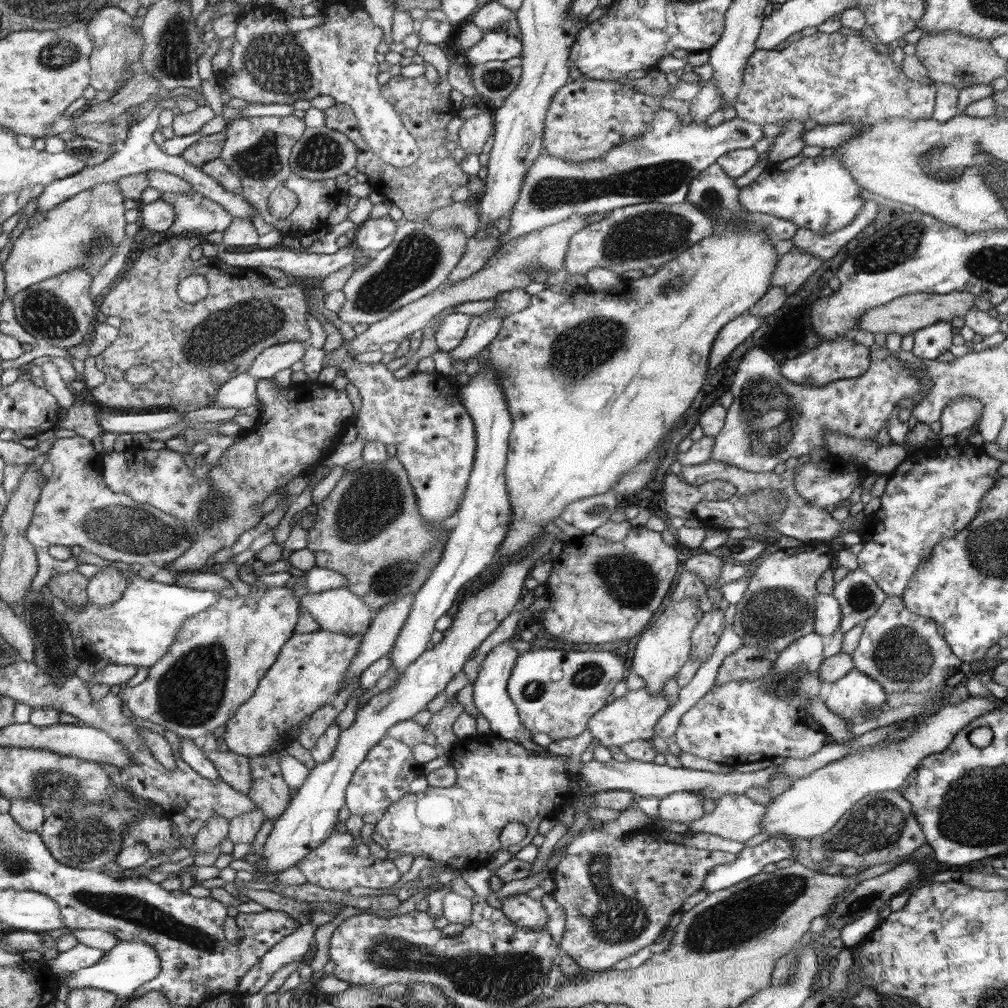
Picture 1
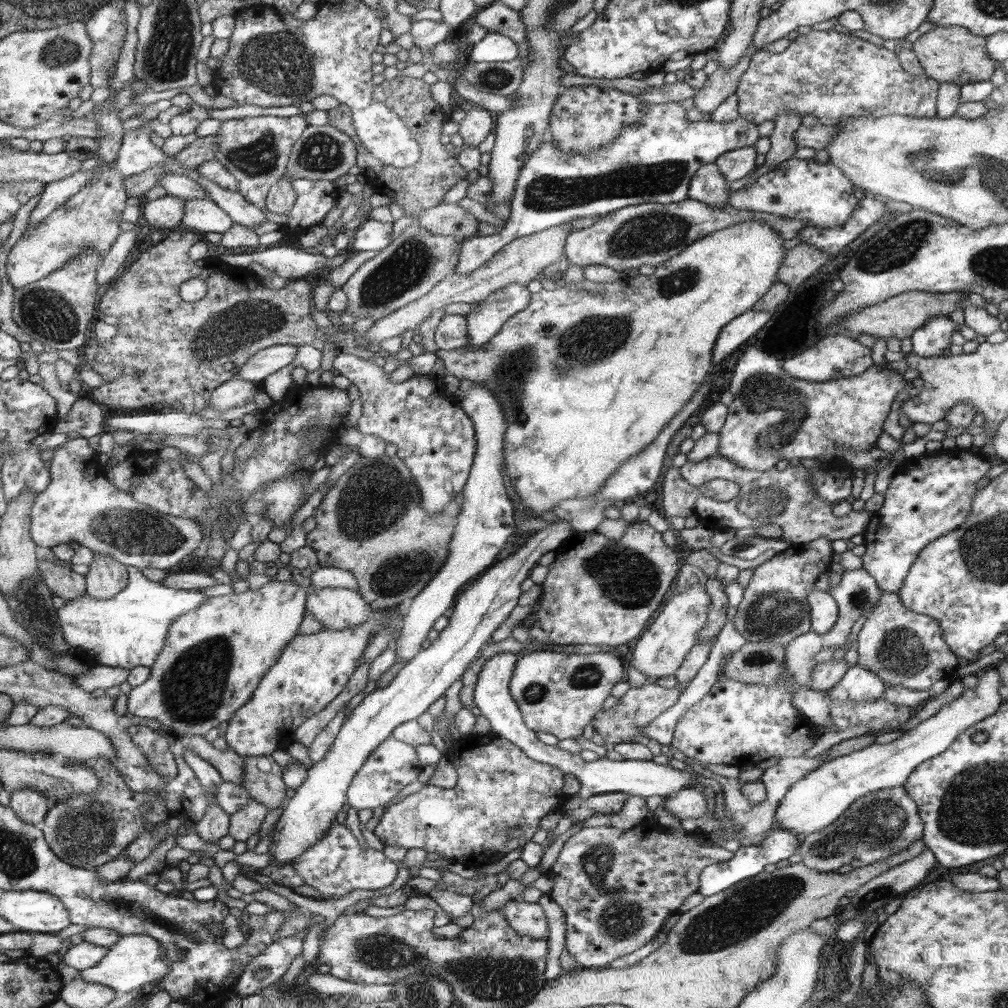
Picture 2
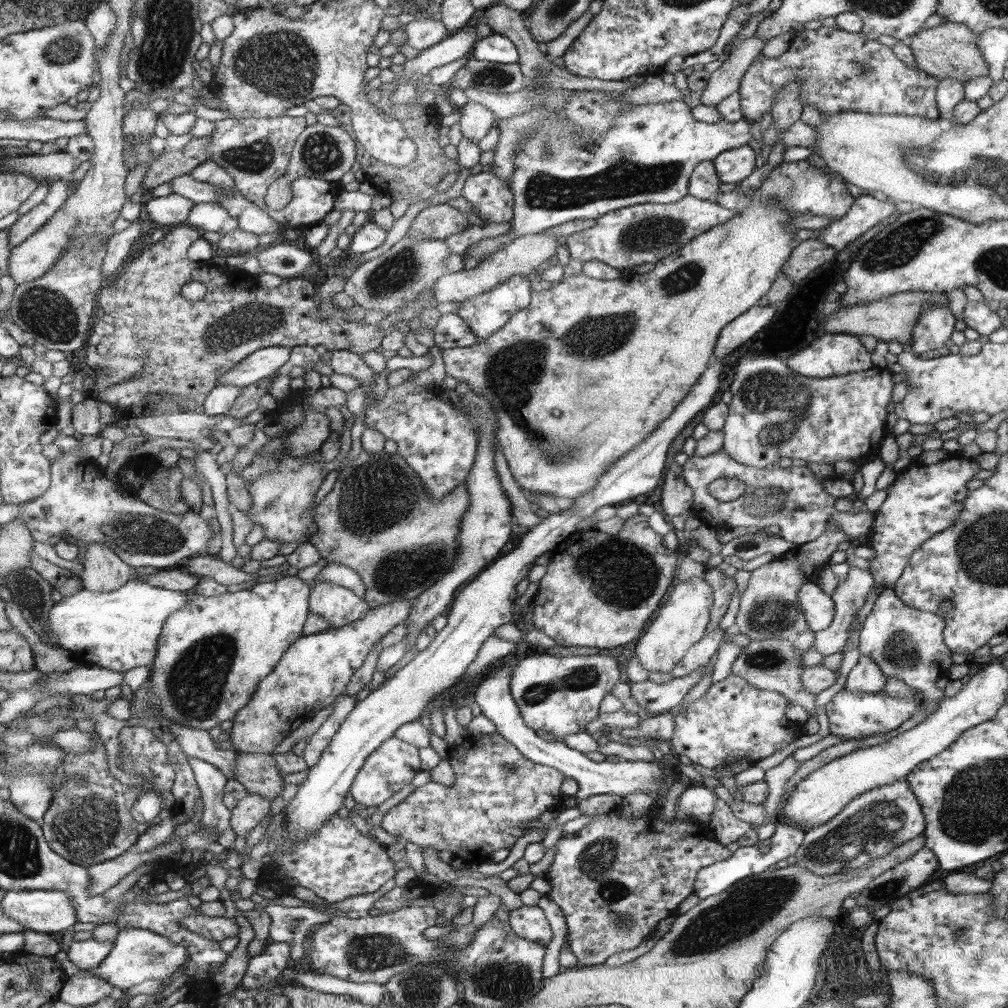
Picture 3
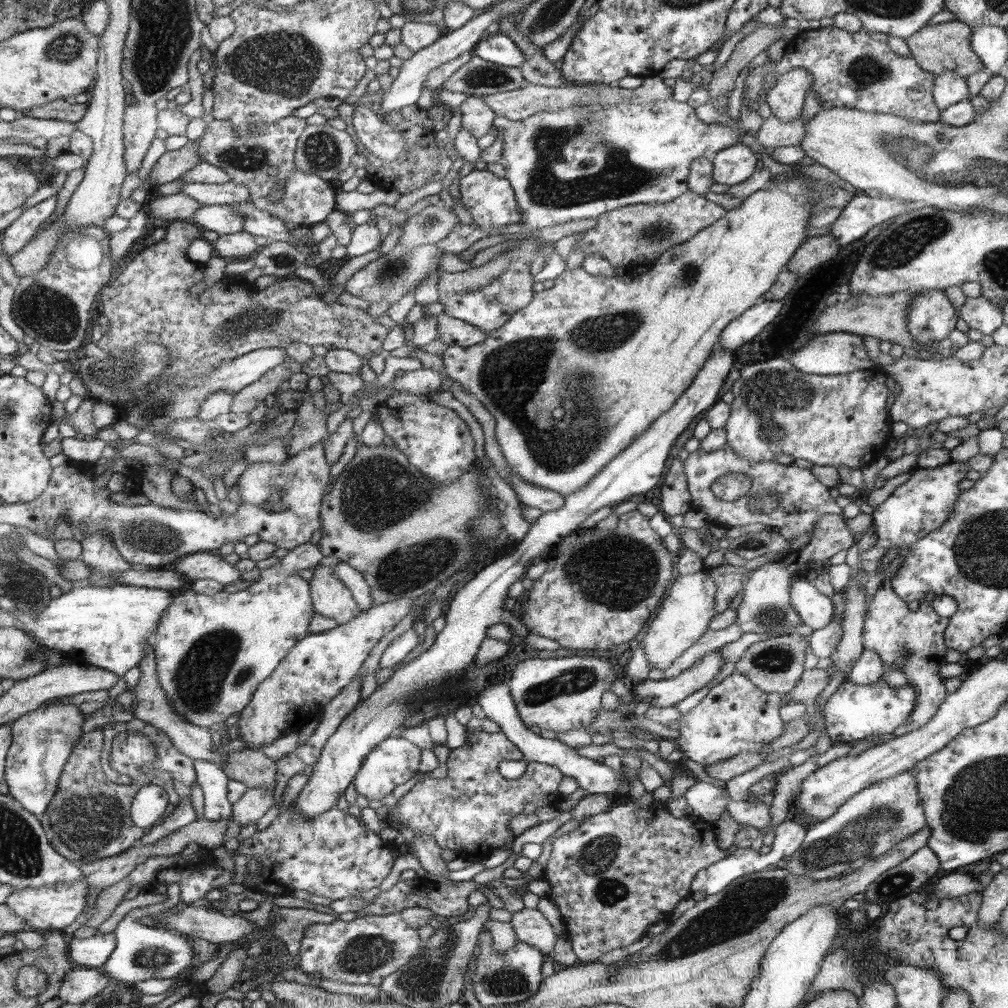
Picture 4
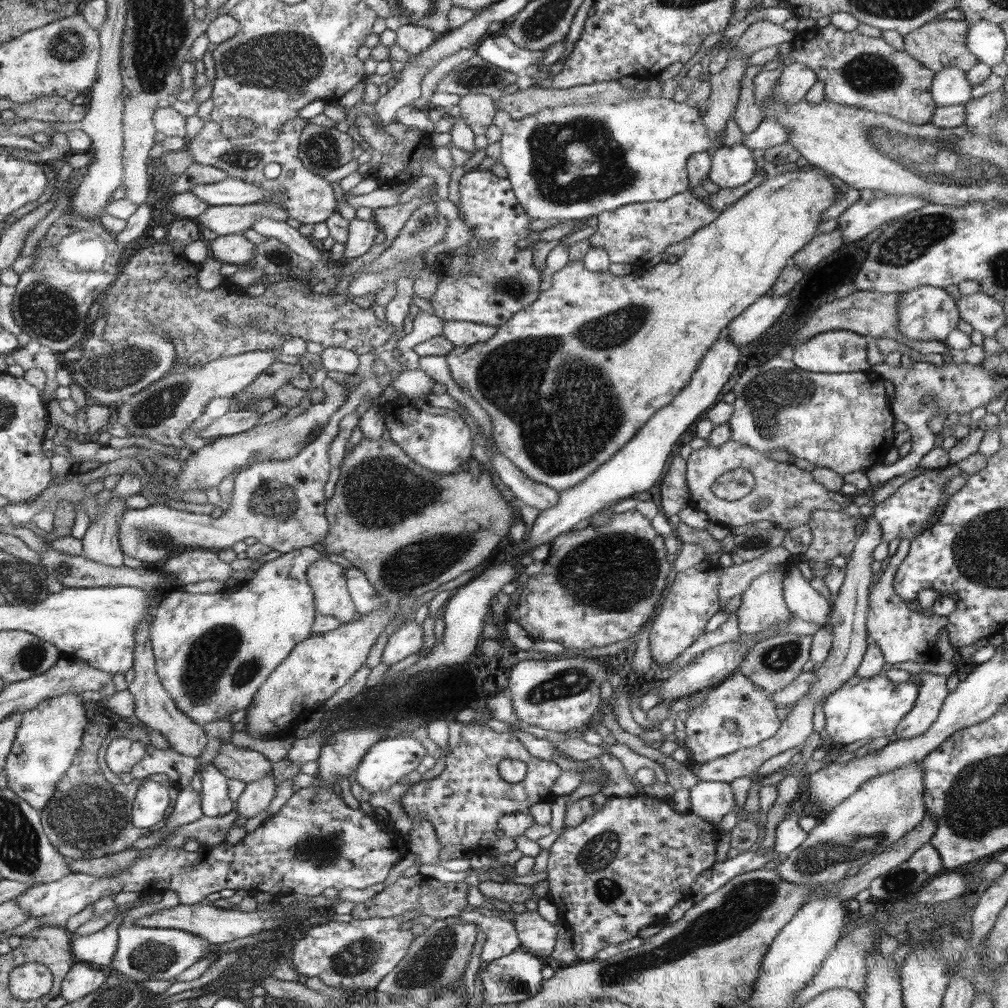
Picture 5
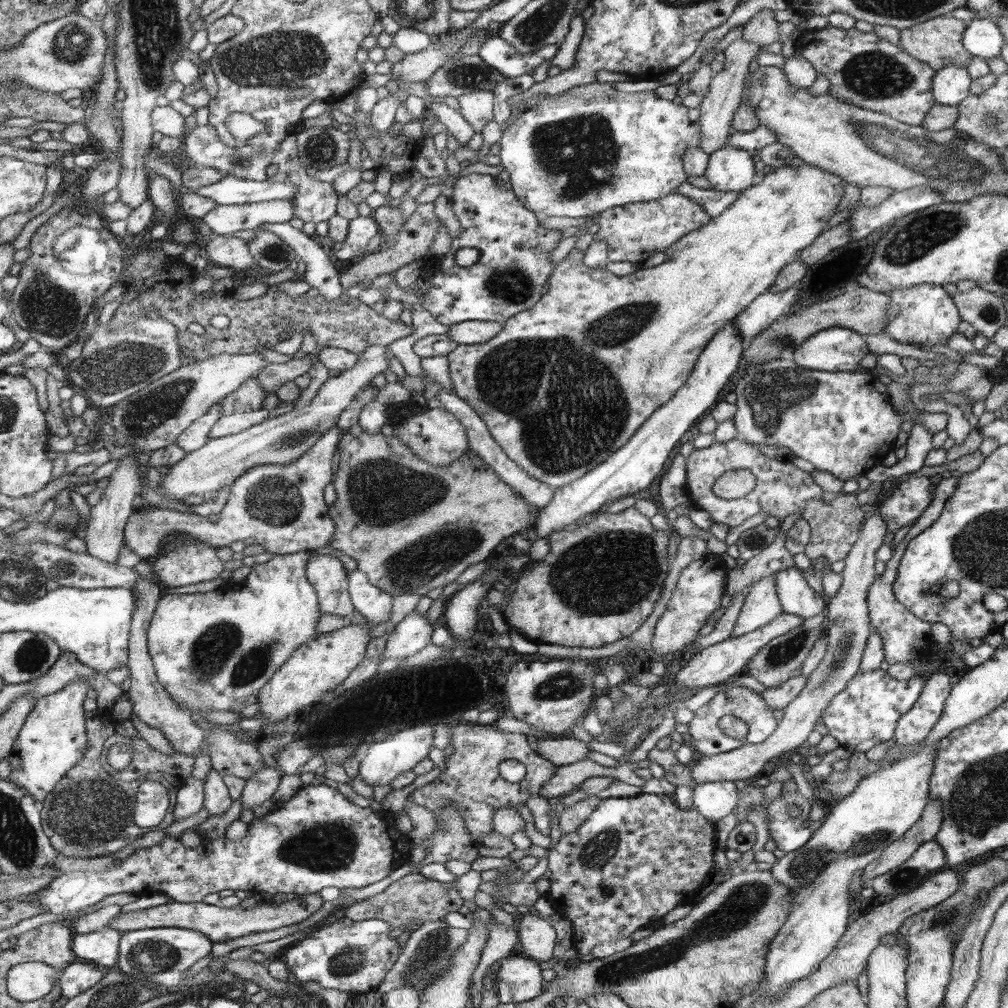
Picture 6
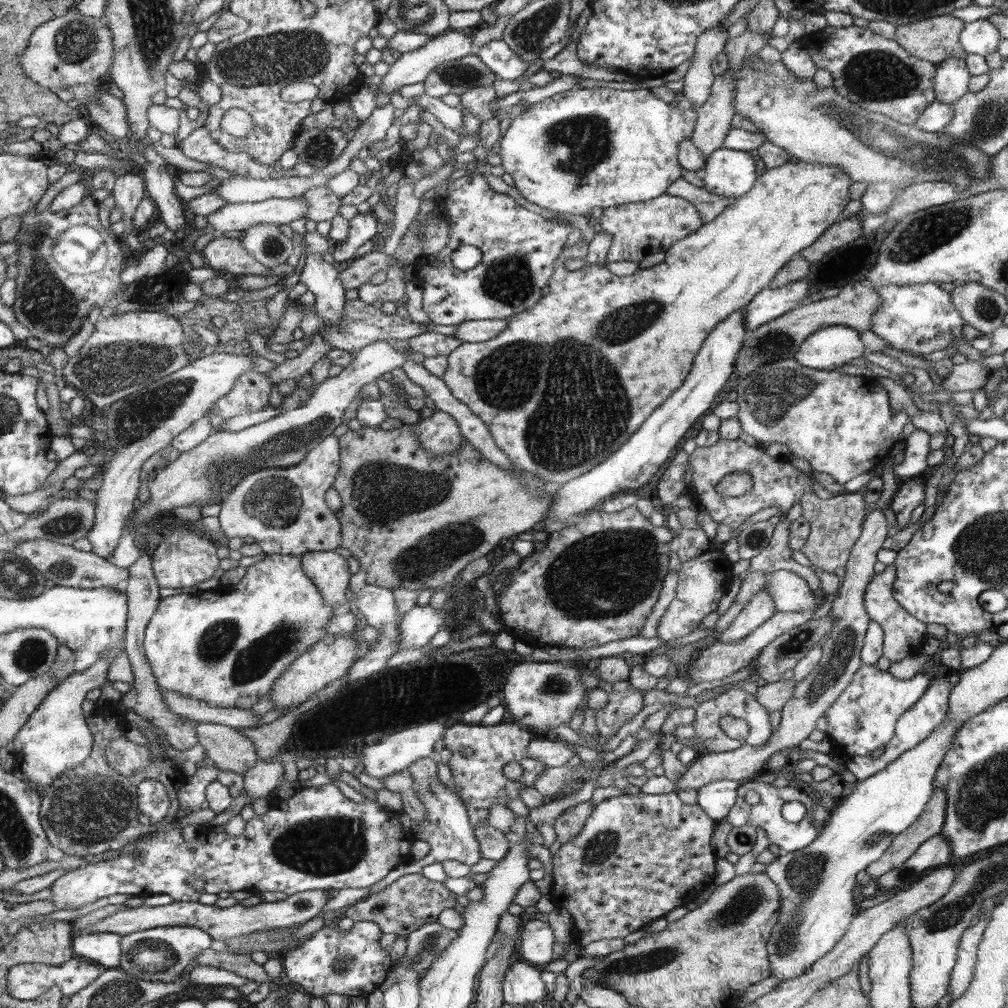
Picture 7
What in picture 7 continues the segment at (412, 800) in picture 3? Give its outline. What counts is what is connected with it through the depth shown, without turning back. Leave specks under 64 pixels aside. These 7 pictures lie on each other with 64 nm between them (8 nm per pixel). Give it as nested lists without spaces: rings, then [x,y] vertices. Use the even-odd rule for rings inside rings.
[[[457,722],[447,727],[443,734],[445,748],[451,752],[447,765],[452,771],[451,786],[447,786],[464,804],[472,828],[481,822],[487,822],[489,808],[493,804],[504,804],[511,798],[519,798],[522,787],[533,787],[534,782],[544,773],[546,764],[530,758],[527,754],[528,743],[536,734],[517,724],[497,723],[495,725],[471,725]],[[470,748],[474,754],[464,755],[464,750]],[[508,762],[518,762],[524,769],[517,780],[509,780],[503,773],[503,767]]]

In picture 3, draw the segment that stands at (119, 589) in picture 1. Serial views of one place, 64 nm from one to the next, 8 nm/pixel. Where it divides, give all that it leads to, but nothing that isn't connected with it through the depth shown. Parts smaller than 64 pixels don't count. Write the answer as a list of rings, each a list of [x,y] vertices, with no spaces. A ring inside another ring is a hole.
[[[90,543],[85,548],[84,571],[79,575],[83,588],[92,592],[112,592],[131,580],[134,569],[112,549],[100,543]]]

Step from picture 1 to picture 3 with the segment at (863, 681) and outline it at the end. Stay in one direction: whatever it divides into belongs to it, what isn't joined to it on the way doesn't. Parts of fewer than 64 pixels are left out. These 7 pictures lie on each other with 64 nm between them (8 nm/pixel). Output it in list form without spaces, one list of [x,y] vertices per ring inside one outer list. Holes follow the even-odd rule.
[[[861,654],[858,663],[846,676],[843,687],[849,692],[877,693],[885,688],[887,676],[878,668],[878,665],[865,654]]]

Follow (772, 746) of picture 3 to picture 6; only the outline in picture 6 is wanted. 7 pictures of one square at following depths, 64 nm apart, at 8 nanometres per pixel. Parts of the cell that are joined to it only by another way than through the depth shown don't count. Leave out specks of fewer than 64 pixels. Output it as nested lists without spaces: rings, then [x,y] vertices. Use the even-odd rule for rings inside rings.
[[[737,677],[732,678],[727,682],[726,688],[720,690],[710,701],[695,710],[695,715],[688,723],[688,733],[692,736],[692,744],[694,746],[695,760],[704,756],[716,756],[717,754],[730,752],[742,747],[744,744],[760,744],[763,743],[770,735],[772,735],[779,726],[779,720],[774,717],[772,709],[766,704],[764,698],[760,694],[760,689],[755,689],[753,684],[747,682],[740,686],[735,684],[734,681]],[[722,716],[736,716],[748,724],[748,733],[744,740],[739,740],[726,735],[719,727],[718,720]]]

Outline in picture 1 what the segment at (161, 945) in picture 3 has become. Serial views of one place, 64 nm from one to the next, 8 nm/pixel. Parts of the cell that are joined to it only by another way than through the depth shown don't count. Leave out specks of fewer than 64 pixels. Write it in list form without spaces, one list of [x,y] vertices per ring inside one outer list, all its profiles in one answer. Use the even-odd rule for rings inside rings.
[[[122,940],[108,951],[99,963],[70,974],[66,986],[70,991],[86,988],[104,990],[125,999],[132,997],[142,984],[153,981],[158,974],[160,974],[160,959],[154,948],[143,940]]]

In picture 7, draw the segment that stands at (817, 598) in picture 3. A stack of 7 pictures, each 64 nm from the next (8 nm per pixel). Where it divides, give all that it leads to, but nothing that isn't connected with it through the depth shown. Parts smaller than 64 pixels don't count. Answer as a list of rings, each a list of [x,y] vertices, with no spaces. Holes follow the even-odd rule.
[[[790,570],[775,571],[766,581],[765,589],[773,596],[778,612],[808,612],[820,605],[814,591],[804,578]]]

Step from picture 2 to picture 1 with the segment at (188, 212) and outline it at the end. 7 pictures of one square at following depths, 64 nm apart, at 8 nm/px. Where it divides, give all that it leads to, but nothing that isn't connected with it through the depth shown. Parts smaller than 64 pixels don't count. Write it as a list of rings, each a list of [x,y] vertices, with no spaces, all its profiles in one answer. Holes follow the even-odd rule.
[[[196,191],[186,194],[165,192],[161,199],[174,207],[176,218],[165,237],[200,236],[224,232],[233,216],[220,203]]]

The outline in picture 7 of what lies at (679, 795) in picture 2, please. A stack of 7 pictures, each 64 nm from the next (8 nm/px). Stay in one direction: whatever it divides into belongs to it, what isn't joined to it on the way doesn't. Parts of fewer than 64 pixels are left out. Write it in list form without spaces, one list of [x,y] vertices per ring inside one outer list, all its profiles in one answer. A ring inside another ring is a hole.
[[[718,780],[697,788],[697,805],[712,817],[712,820],[727,818],[738,799],[738,788],[742,782],[736,780]]]

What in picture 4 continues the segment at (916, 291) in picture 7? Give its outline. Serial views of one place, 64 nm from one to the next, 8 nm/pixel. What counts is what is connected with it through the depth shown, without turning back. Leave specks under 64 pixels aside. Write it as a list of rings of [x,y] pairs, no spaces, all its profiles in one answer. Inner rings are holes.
[[[923,291],[910,303],[908,328],[918,344],[925,346],[949,338],[957,316],[944,291]]]

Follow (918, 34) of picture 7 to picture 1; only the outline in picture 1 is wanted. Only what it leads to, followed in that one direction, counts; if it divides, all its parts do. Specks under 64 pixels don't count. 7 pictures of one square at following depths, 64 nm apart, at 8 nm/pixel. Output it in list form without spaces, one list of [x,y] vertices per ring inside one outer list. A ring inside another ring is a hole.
[[[950,31],[924,35],[916,44],[915,56],[927,69],[932,82],[952,86],[958,91],[974,85],[992,86],[996,78],[1007,74],[1007,60],[996,54],[988,39],[978,40]]]

